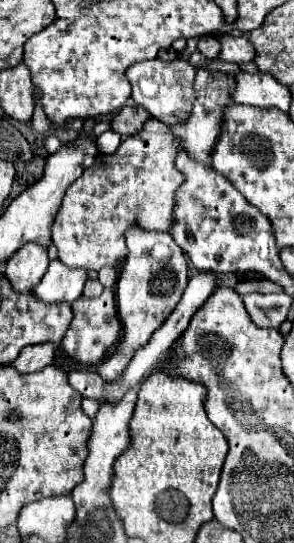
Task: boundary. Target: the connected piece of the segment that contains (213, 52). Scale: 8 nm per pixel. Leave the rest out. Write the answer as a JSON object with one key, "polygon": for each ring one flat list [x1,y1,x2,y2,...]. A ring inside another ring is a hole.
{"polygon":[[203,36,201,40,199,40,199,44,197,44,197,48,199,48,199,52,203,54,203,56,207,56,207,58,215,58,217,54,219,54,219,42,213,38,213,36]]}

